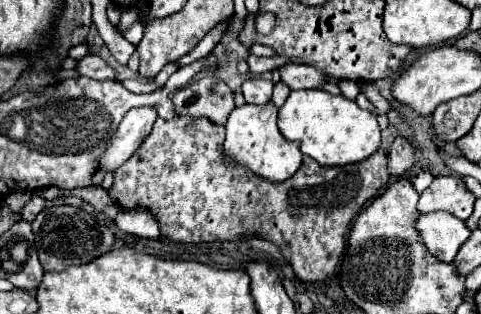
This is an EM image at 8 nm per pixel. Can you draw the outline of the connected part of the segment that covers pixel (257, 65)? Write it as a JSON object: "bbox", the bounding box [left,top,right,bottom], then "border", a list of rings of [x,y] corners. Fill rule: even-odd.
{"bbox":[247,55,304,71],"border":[[[249,55],[249,57],[247,57],[249,71],[269,71],[269,69],[280,67],[281,65],[291,62],[296,64],[304,64],[302,60],[290,60],[283,56],[257,57],[257,55]]]}

